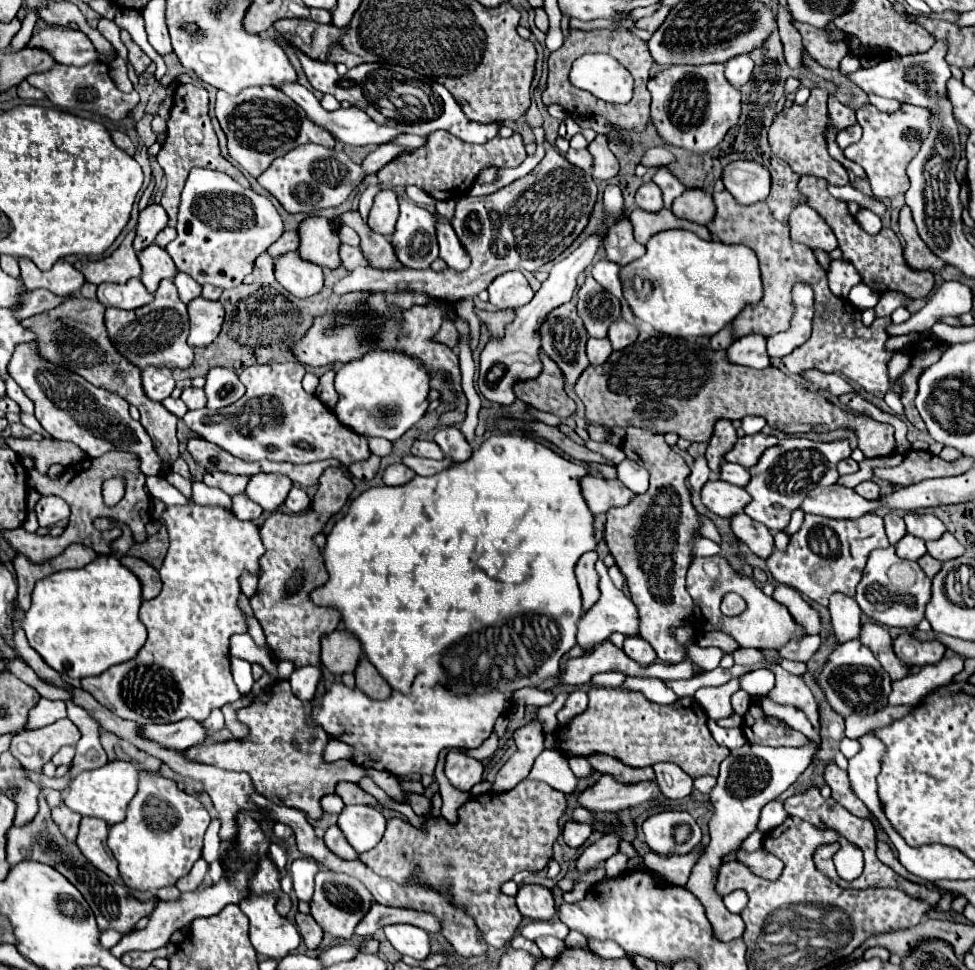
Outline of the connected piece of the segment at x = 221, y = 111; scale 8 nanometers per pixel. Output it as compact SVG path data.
M269 85L249 87L235 97L227 95L225 91L217 91L215 115L227 135L227 147L231 157L253 177L263 173L273 163L273 159L285 155L297 145L317 143L329 149L335 147L335 139L331 133L325 133L325 129L313 125L313 121L305 117L305 111L293 99Z

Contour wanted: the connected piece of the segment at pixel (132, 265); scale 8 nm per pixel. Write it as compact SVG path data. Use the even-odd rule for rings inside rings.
M133 229L123 243L119 245L119 249L115 253L111 253L109 257L101 259L101 261L77 261L75 267L85 275L85 279L89 283L127 283L131 277L139 277L141 275L141 265L137 259L137 253L133 251L133 237L135 237Z

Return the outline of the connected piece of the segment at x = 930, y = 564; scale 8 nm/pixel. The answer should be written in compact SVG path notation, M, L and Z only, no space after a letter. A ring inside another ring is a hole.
M923 555L919 561L919 567L925 571L925 575L929 577L929 579L933 579L939 571L941 571L941 561L937 561L937 559L933 559L933 557L929 557L929 555Z

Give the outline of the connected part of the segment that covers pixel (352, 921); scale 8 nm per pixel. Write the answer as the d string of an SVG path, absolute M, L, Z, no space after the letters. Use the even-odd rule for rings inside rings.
M325 869L319 871L315 877L315 893L309 905L311 905L313 919L323 927L325 933L331 933L339 939L351 939L357 923L367 915L369 907L373 905L373 895L369 893L369 889L365 889L365 885L361 885L361 881L345 873Z

